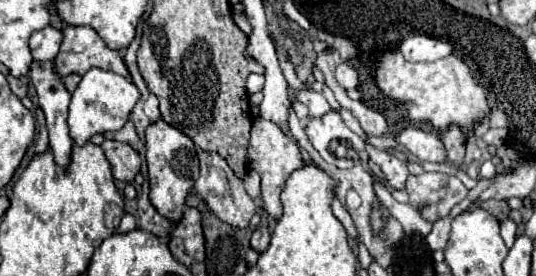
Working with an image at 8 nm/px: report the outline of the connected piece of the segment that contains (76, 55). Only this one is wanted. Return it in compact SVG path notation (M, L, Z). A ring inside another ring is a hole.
M64 26L62 36L60 52L54 58L54 70L62 78L68 74L82 76L90 68L102 68L132 80L122 56L108 48L90 26Z

